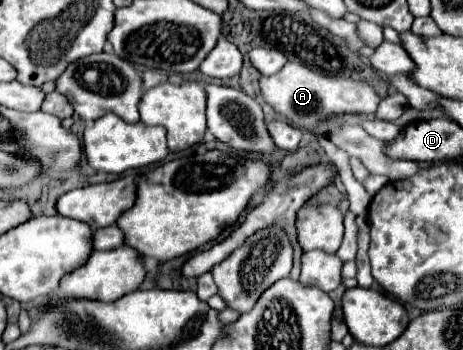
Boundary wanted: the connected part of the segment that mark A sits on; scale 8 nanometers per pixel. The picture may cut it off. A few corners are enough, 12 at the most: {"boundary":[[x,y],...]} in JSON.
{"boundary":[[296,62],[262,76],[260,92],[302,132],[330,116],[374,114],[366,82]]}

